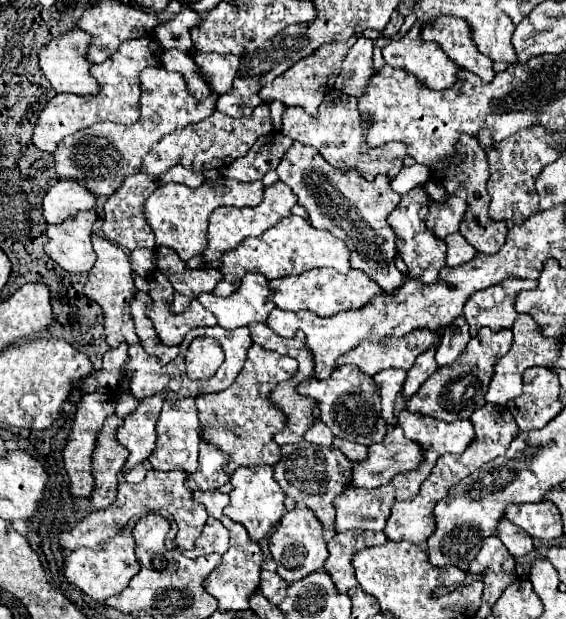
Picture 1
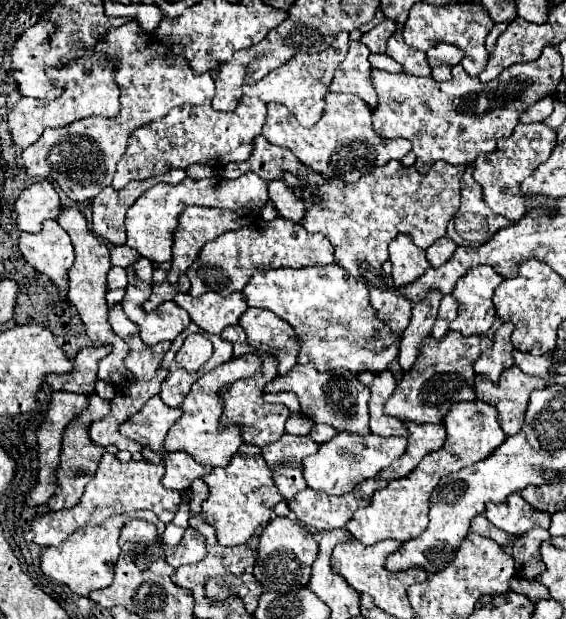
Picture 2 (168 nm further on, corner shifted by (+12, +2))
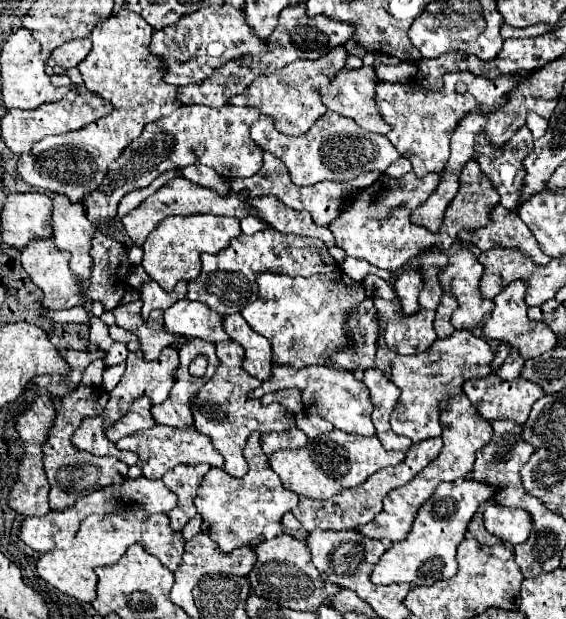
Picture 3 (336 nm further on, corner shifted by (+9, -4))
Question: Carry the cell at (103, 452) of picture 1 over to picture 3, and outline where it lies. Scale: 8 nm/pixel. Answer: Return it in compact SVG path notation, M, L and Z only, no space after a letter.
M77 385L71 393L63 397L51 395L53 407L55 407L55 419L53 427L49 429L47 441L43 443L43 465L45 465L45 475L51 485L49 493L49 503L53 511L67 509L71 507L79 497L93 493L97 489L109 487L109 485L121 485L127 479L127 465L117 461L115 457L95 457L91 453L79 451L71 445L71 435L75 429L81 425L85 417L95 417L103 411L107 403L107 391L101 387L87 387L87 385Z

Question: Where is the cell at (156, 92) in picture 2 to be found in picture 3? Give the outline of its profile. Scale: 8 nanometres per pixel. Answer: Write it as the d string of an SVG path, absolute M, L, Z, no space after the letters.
M127 3L117 15L111 15L95 25L89 35L93 49L77 65L77 69L85 87L113 103L113 111L79 131L45 137L33 145L31 153L23 153L17 161L17 171L27 185L65 195L71 201L83 201L87 193L99 189L99 181L107 175L109 163L141 135L147 123L167 117L181 105L175 97L177 87L163 85L163 61L149 55L145 49L145 45L151 43L151 33L151 25Z

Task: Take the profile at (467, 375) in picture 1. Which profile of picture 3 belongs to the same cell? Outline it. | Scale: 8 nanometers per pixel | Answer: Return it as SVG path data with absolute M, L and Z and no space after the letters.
M453 331L445 339L437 339L427 351L417 355L397 355L391 361L391 381L401 389L401 397L391 413L391 429L409 437L413 443L439 437L439 401L443 397L461 393L463 381L471 377L487 377L493 369L495 351L483 337L467 331Z

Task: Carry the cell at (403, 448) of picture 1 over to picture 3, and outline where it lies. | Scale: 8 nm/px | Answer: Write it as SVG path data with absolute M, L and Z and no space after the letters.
M333 429L321 437L309 439L301 449L283 449L269 455L269 467L279 475L285 489L311 499L327 499L341 493L343 489L361 485L369 479L369 475L383 467L401 463L403 457L403 451L385 451L377 437L347 435L339 429Z

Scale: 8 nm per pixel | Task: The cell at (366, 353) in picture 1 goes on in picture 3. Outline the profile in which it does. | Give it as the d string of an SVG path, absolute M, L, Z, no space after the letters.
M343 271L313 277L287 277L277 273L263 273L259 277L259 299L249 303L241 315L263 335L273 349L275 365L291 365L295 369L307 365L329 365L331 353L349 343L345 331L347 309L357 307L365 299L361 283L347 277Z

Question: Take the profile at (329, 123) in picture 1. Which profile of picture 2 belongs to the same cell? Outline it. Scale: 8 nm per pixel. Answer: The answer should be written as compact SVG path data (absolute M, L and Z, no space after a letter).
M326 93L324 101L324 113L320 121L310 129L298 125L288 107L284 107L282 103L268 103L268 117L262 135L274 145L288 147L300 159L300 163L308 165L312 171L344 181L358 181L362 175L374 171L376 167L384 167L392 159L400 161L410 151L412 145L406 139L388 141L376 135L371 111L360 97L344 93Z

